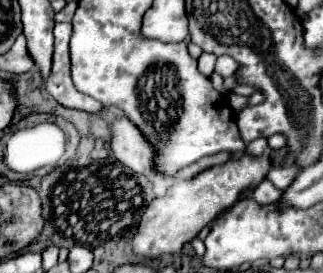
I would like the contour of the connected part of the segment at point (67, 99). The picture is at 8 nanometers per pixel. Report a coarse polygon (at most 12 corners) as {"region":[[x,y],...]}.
{"region":[[55,23],[48,92],[64,108],[100,114],[104,106],[70,78],[72,24]]}

